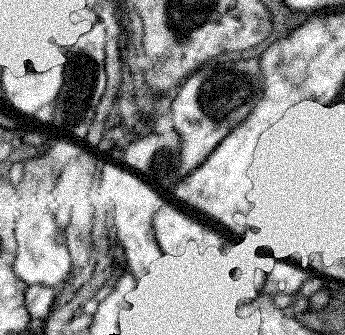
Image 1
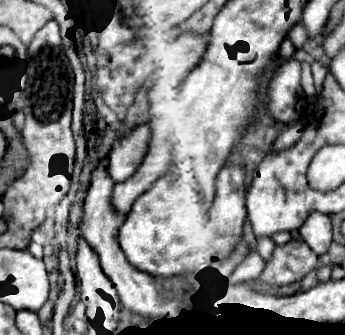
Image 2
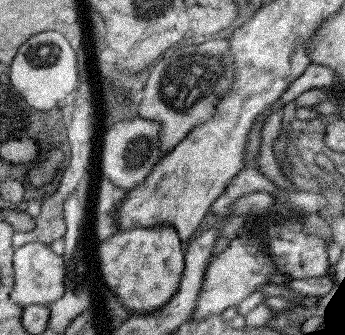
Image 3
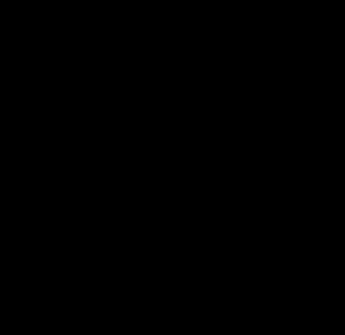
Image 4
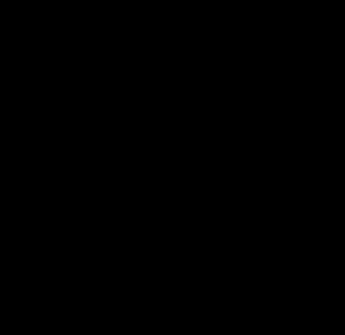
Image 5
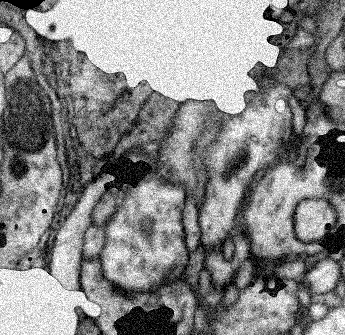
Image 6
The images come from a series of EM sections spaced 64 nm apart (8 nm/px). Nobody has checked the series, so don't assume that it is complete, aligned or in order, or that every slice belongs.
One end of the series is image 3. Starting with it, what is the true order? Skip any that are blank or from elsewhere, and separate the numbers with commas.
3, 1, 2, 6

